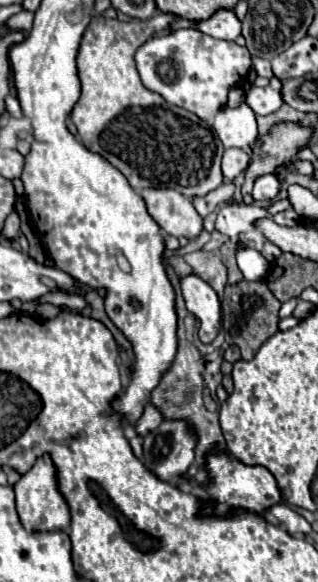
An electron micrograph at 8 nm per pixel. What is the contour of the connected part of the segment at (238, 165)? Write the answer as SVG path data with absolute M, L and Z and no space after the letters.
M225 149L223 161L221 161L223 177L233 181L241 171L247 169L249 161L251 161L251 157L249 157L247 151L243 151L243 149Z

